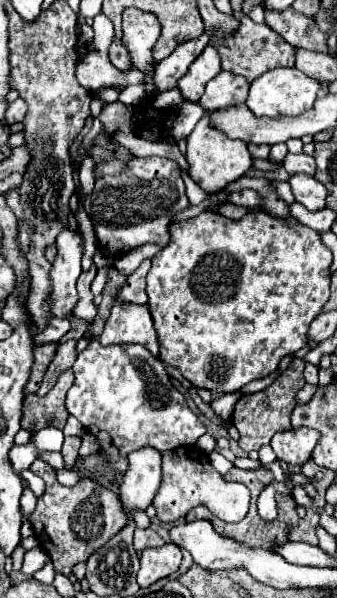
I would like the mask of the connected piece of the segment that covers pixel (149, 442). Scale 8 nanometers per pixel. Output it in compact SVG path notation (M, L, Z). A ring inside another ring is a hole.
M93 340L77 356L73 372L75 384L67 392L67 412L97 438L97 454L105 458L107 466L101 478L97 478L93 472L77 474L61 470L57 472L57 480L65 486L73 486L79 480L89 478L99 486L109 488L115 476L127 470L129 452L145 446L151 446L159 452L175 450L179 446L195 444L197 438L207 432L197 414L187 406L185 396L171 386L163 362L151 356L147 348L137 344L105 348Z

